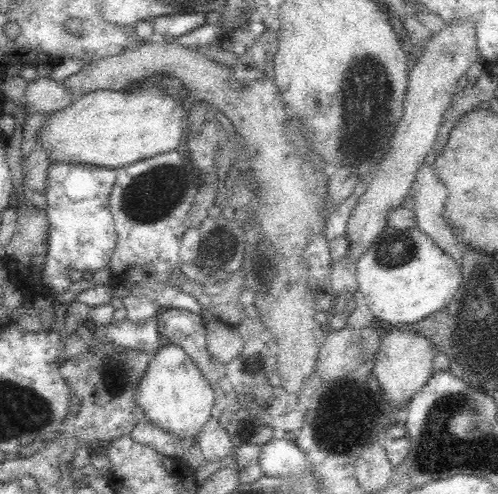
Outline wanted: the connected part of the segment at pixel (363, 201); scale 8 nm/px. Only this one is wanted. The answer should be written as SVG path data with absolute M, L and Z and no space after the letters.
M471 18L452 20L431 35L418 55L412 71L409 72L403 116L390 140L390 148L367 184L367 189L358 198L347 221L344 234L349 240L349 250L346 257L352 263L357 262L386 228L388 213L405 205L404 198L411 192L418 169L424 164L424 158L434 149L434 140L442 123L444 110L448 108L458 89L456 82L477 59L479 51L476 31Z

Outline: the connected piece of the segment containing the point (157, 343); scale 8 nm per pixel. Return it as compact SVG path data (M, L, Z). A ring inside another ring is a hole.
M124 318L111 326L100 327L98 332L101 332L106 340L112 341L116 347L155 355L163 347L158 328L156 319L132 322Z

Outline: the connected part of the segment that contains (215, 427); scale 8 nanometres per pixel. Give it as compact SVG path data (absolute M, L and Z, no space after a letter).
M210 417L197 436L196 445L200 446L205 463L222 461L231 454L233 445L226 428L220 425L218 419Z

